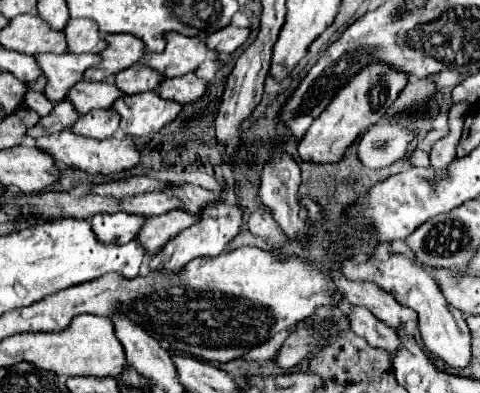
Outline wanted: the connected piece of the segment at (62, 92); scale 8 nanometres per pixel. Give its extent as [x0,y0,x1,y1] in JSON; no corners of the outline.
[34,53,100,103]

